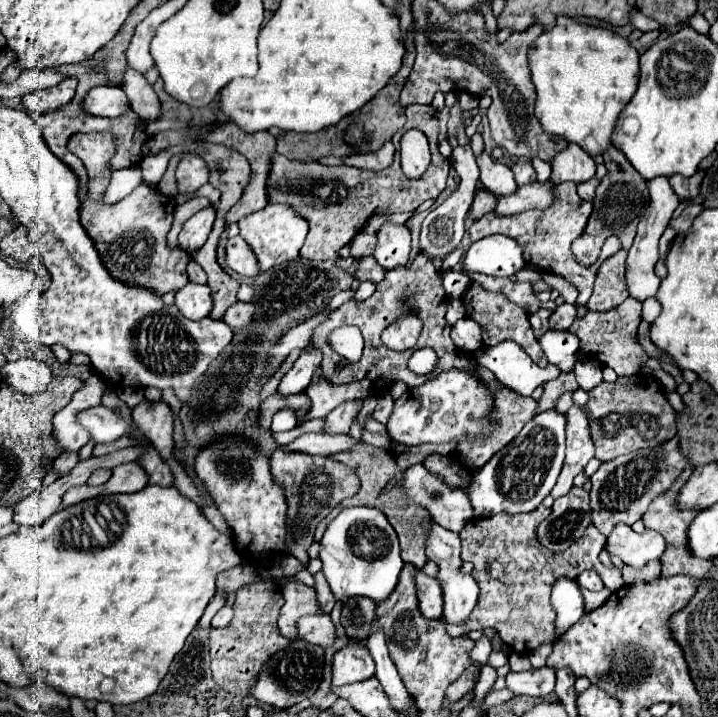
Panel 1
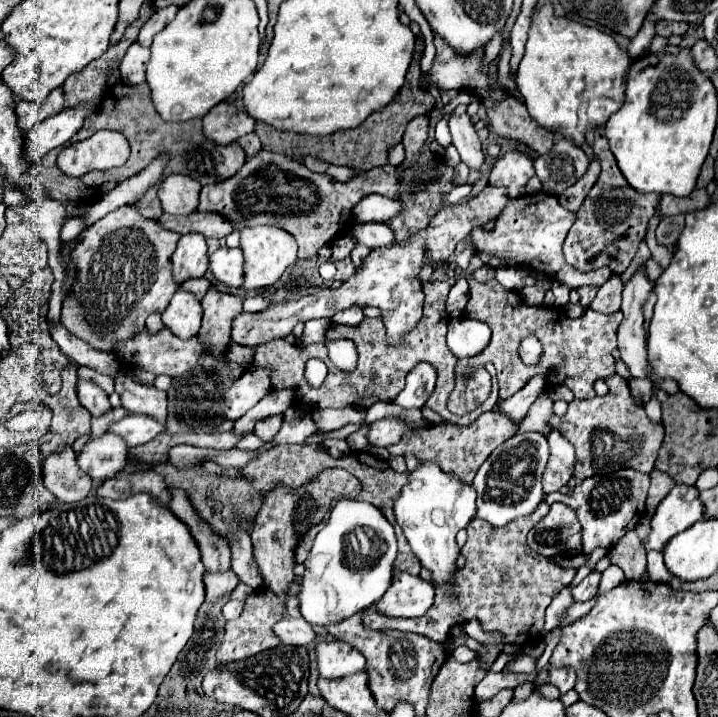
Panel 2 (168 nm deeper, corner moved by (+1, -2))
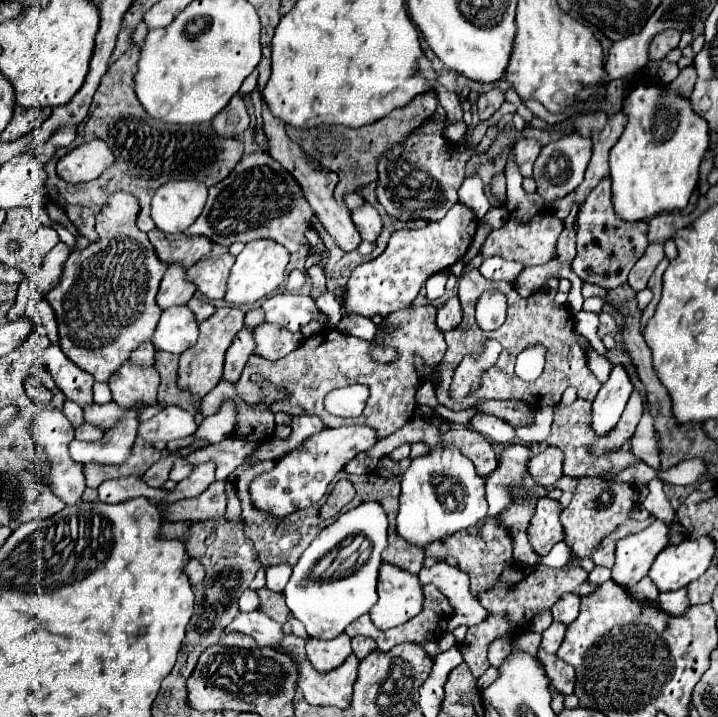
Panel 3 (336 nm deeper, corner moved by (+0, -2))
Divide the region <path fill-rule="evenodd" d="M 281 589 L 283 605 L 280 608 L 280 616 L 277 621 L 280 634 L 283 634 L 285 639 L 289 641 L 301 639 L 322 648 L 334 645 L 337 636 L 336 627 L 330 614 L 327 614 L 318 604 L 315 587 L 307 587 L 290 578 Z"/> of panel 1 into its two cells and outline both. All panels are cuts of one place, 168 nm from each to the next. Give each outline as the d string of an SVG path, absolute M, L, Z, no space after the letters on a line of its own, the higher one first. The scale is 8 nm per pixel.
M290 578L281 589L283 605L280 608L280 616L277 621L280 634L283 634L289 641L299 640L297 621L301 617L325 615L326 612L318 604L315 587L307 587Z
M327 613L301 617L297 621L297 634L301 640L322 648L334 645L337 636L332 617Z

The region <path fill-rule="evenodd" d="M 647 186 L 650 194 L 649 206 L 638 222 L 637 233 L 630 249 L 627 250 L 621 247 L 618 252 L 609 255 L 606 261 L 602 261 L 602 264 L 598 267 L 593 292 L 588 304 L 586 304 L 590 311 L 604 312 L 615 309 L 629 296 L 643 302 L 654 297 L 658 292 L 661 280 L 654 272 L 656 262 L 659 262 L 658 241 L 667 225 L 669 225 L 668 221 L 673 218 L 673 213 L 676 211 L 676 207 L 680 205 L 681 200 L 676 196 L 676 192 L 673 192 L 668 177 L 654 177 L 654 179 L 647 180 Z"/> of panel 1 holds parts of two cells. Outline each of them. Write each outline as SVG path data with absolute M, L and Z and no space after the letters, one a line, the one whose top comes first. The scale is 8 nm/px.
M658 176L654 179L647 180L647 186L650 194L649 206L644 213L644 216L640 218L637 225L637 233L627 250L627 286L629 296L643 302L649 298L652 298L658 292L661 280L654 272L656 262L658 260L659 252L659 239L669 225L668 221L673 218L673 213L676 211L676 207L680 205L680 198L676 196L676 192L673 192L672 185L668 177Z
M621 247L598 267L586 307L590 311L604 312L615 309L628 297L627 249Z

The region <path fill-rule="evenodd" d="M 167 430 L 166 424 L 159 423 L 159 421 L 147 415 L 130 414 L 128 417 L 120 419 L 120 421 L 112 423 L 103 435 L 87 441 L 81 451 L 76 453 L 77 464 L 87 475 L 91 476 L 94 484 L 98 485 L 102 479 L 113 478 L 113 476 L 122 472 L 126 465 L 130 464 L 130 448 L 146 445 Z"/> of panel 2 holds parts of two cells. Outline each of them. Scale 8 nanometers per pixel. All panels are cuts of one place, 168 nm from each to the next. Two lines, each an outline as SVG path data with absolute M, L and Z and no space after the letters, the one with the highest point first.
M130 414L120 421L112 423L108 430L121 435L127 446L134 448L155 440L158 435L166 432L168 427L147 415Z
M107 430L85 443L77 455L80 469L91 476L95 485L102 479L113 478L130 464L130 448L121 435Z

